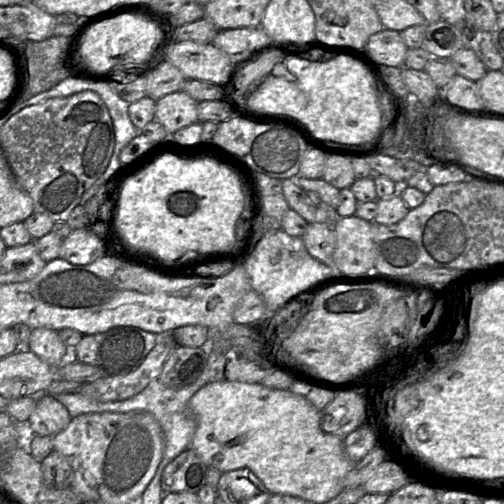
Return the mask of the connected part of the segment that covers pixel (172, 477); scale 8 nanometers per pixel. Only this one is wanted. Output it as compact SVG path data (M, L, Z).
M191 447L187 448L165 467L161 477L163 492L198 493L206 484L207 467Z

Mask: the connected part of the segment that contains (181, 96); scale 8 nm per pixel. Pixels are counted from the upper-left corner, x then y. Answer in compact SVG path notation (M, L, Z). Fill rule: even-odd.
M184 91L167 94L156 101L155 118L161 123L168 135L198 122L198 102Z

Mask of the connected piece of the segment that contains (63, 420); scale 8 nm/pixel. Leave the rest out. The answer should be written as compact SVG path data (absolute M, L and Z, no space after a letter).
M46 393L37 400L36 408L27 423L34 435L55 436L65 430L71 420L66 407Z

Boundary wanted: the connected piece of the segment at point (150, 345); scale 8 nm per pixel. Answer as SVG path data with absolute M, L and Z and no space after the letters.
M119 326L106 332L83 336L75 349L70 350L78 362L101 368L106 375L126 374L136 369L154 348L158 334L133 326Z

